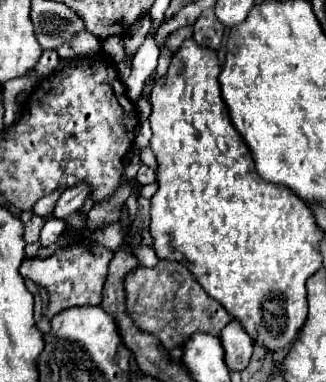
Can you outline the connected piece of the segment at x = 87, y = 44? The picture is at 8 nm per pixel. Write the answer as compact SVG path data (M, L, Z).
M88 31L78 33L76 39L72 39L70 47L56 49L56 53L62 59L72 59L78 55L98 55L100 51L102 51L102 41L98 37L92 37L92 33L88 33Z

